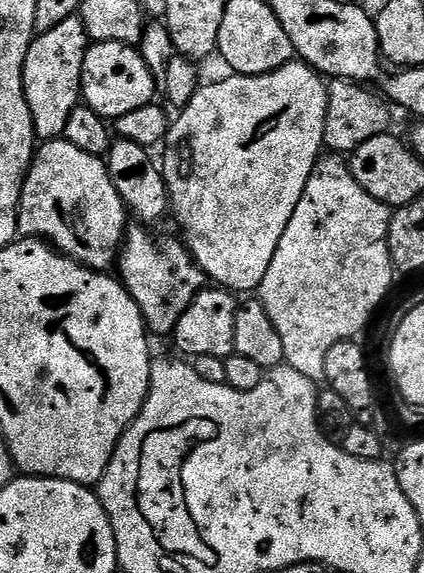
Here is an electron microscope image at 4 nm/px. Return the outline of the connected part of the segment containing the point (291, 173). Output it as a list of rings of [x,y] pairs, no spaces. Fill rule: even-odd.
[[[301,60],[289,62],[270,74],[243,74],[229,76],[223,82],[214,82],[211,86],[203,85],[192,96],[188,105],[181,107],[182,114],[173,119],[170,132],[164,139],[166,151],[160,157],[162,178],[166,181],[168,206],[178,217],[178,226],[182,229],[181,237],[184,245],[194,257],[194,261],[206,274],[207,279],[214,278],[219,287],[231,292],[238,290],[257,291],[264,280],[264,272],[268,272],[268,264],[272,264],[272,256],[276,256],[276,248],[280,244],[280,236],[284,236],[284,228],[288,228],[288,220],[292,220],[292,212],[296,212],[296,204],[300,204],[300,196],[304,196],[304,188],[308,184],[310,174],[314,170],[318,159],[323,157],[326,140],[326,113],[328,112],[327,83],[323,75],[319,74],[313,66],[307,66]]]

